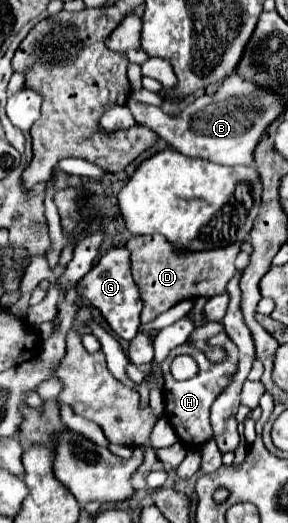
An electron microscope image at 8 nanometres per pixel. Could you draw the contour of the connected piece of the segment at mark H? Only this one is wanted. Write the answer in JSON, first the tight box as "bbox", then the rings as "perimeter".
{"bbox":[162,332,238,446],"perimeter":[[[220,332],[216,336],[212,336],[208,340],[208,344],[218,344],[218,346],[224,346],[226,352],[228,352],[228,360],[226,362],[220,362],[220,364],[212,364],[206,360],[204,352],[194,348],[190,344],[190,340],[186,340],[184,344],[176,346],[174,352],[178,354],[190,354],[194,356],[194,360],[198,362],[200,366],[200,372],[198,376],[186,380],[186,382],[176,382],[170,374],[170,356],[166,356],[166,360],[162,362],[162,376],[164,376],[164,394],[166,394],[166,418],[168,422],[172,424],[172,428],[176,430],[178,438],[184,440],[188,446],[202,446],[206,440],[212,438],[212,426],[210,426],[210,406],[214,404],[214,400],[220,396],[220,392],[226,390],[226,384],[230,384],[230,376],[234,376],[234,368],[238,368],[238,348],[236,344],[226,336],[226,332]]]}

